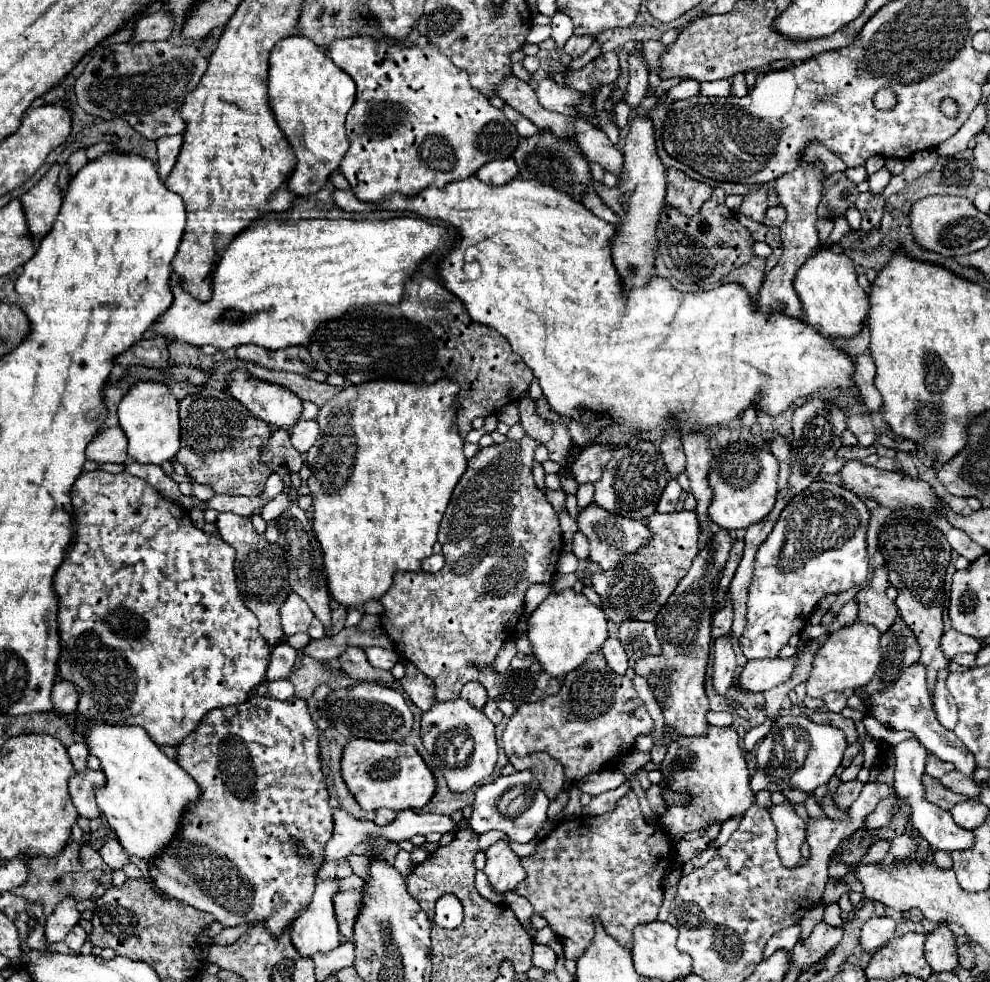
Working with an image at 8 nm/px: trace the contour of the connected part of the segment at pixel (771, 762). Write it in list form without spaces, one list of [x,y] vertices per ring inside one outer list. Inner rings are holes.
[[[780,715],[770,733],[756,747],[756,771],[750,779],[750,787],[754,793],[762,789],[770,793],[798,789],[810,795],[816,787],[826,785],[834,777],[846,745],[844,733],[832,725],[812,723],[804,715]]]

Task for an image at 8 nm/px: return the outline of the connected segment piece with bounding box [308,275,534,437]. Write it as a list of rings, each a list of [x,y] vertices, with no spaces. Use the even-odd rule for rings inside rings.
[[[414,275],[404,291],[400,305],[380,309],[358,309],[340,317],[340,321],[330,321],[320,329],[316,341],[308,347],[312,357],[316,357],[316,365],[320,371],[326,373],[340,373],[350,383],[366,383],[378,379],[390,381],[404,381],[404,383],[436,383],[440,379],[452,379],[458,383],[460,391],[456,395],[456,421],[458,431],[466,437],[472,431],[472,421],[476,417],[496,415],[504,405],[514,403],[524,391],[528,391],[530,383],[534,381],[534,373],[526,367],[520,355],[516,355],[510,343],[496,333],[494,329],[476,323],[464,303],[448,291],[440,281]]]

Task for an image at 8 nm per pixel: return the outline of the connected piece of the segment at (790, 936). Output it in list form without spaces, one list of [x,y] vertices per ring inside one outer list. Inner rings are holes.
[[[792,925],[788,929],[782,929],[778,933],[774,933],[774,937],[770,937],[770,941],[766,943],[766,949],[764,949],[764,957],[770,957],[774,951],[778,949],[788,949],[792,951],[796,941],[800,939],[800,927],[798,925]]]

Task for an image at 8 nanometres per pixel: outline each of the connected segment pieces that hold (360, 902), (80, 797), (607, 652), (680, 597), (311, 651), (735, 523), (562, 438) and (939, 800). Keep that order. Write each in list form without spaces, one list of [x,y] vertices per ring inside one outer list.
[[[364,887],[336,893],[334,905],[336,905],[336,919],[338,919],[340,933],[346,939],[352,939],[354,937],[354,923],[364,907]]]
[[[86,769],[84,773],[76,773],[68,787],[70,787],[70,797],[72,803],[76,805],[80,817],[86,819],[96,819],[100,817],[100,809],[96,805],[96,789],[106,785],[106,777],[102,771],[92,771]]]
[[[610,637],[602,645],[602,655],[604,655],[608,667],[614,673],[618,673],[618,675],[624,675],[626,673],[626,669],[628,669],[628,657],[626,657],[626,653],[624,653],[624,649],[622,649],[622,645],[620,645],[618,639],[612,639]]]
[[[716,533],[712,541],[702,545],[696,555],[690,571],[678,583],[676,591],[658,611],[654,625],[656,637],[660,639],[662,653],[656,657],[644,657],[636,661],[634,671],[648,679],[648,685],[654,697],[662,703],[662,713],[666,719],[666,727],[674,729],[678,735],[706,735],[708,721],[706,715],[710,711],[710,703],[706,697],[704,681],[706,681],[706,665],[710,655],[710,613],[712,613],[712,581],[722,565],[726,565],[728,551],[732,547],[732,537],[728,533]]]
[[[356,627],[350,629],[342,629],[340,633],[332,635],[332,637],[322,637],[322,639],[312,639],[306,647],[300,649],[302,655],[308,655],[312,659],[318,661],[332,661],[338,659],[348,647],[386,647],[386,649],[394,649],[392,639],[382,631],[382,629],[374,629],[370,633],[360,633],[356,631]]]
[[[738,441],[736,447],[726,447],[714,457],[710,467],[710,487],[714,491],[712,503],[708,507],[710,519],[730,531],[748,529],[750,525],[762,521],[776,503],[778,493],[778,461],[766,449],[754,449],[746,441]]]
[[[540,397],[536,401],[536,405],[538,405],[538,413],[554,423],[554,437],[546,443],[550,459],[556,461],[556,463],[560,463],[560,465],[568,465],[568,461],[576,453],[580,453],[580,449],[576,451],[576,443],[572,441],[570,431],[562,425],[560,417],[556,417],[556,413],[552,413],[552,409],[548,409],[548,401],[544,401],[544,397]]]
[[[924,775],[922,781],[924,781],[924,789],[926,789],[926,799],[932,801],[934,805],[946,809],[946,811],[950,811],[956,803],[962,803],[962,801],[968,801],[970,799],[966,795],[960,795],[960,793],[950,791],[948,787],[944,787],[940,783],[940,779],[934,779],[930,775]]]

